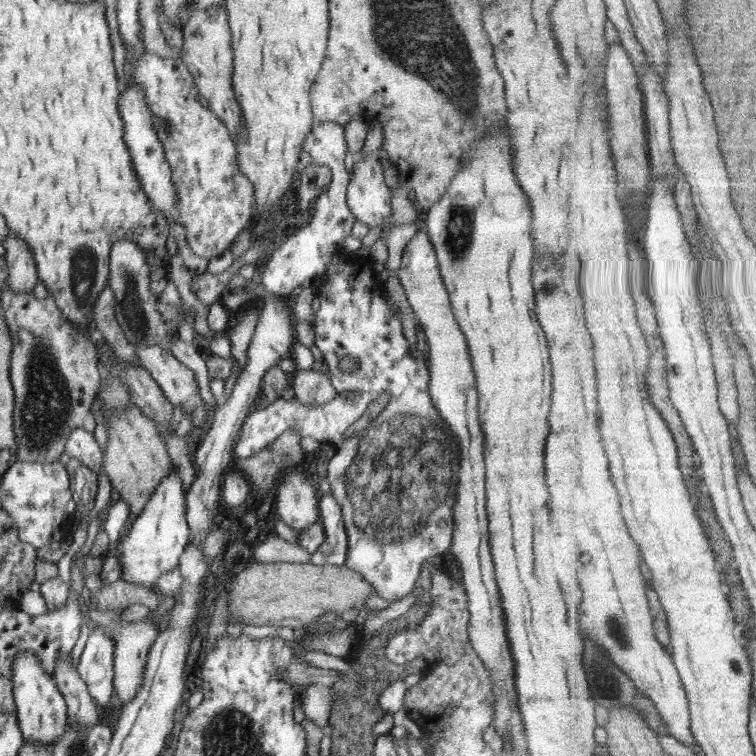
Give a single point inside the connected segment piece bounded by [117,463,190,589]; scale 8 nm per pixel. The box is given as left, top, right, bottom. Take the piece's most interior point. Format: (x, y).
(157, 537)

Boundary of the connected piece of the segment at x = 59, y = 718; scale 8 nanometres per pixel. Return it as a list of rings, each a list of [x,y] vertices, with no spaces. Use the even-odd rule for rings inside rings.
[[[20,649],[13,660],[13,676],[10,679],[13,682],[18,728],[24,743],[58,746],[58,740],[62,740],[62,734],[66,730],[68,718],[65,698],[54,678],[45,673],[42,665],[39,665],[39,658],[34,653],[28,649]]]

